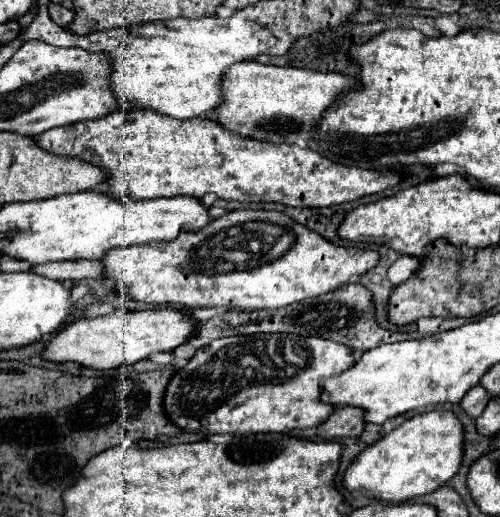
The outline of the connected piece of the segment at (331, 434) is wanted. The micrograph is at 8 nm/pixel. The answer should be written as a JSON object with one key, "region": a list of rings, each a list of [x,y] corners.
{"region":[[[336,408],[336,412],[318,426],[318,436],[322,440],[336,440],[346,436],[360,436],[364,432],[364,410],[362,408]]]}

